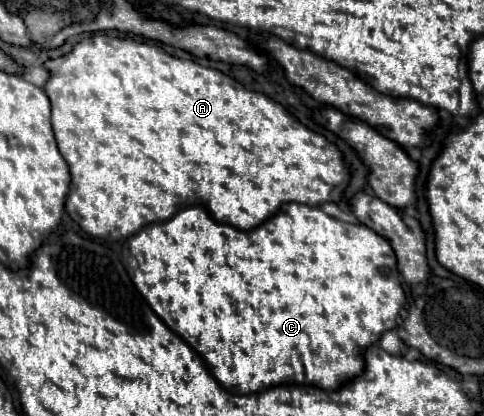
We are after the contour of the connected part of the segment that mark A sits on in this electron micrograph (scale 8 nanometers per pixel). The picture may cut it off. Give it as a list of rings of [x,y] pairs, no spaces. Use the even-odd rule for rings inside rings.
[[[95,33],[95,35],[89,35],[83,41],[79,41],[67,55],[57,57],[57,59],[47,59],[45,69],[51,75],[45,83],[45,93],[53,107],[53,131],[55,131],[57,147],[71,171],[71,187],[69,187],[69,195],[65,199],[65,211],[89,235],[127,239],[127,237],[135,235],[141,227],[145,227],[149,223],[157,223],[157,221],[167,221],[177,211],[181,211],[185,207],[193,207],[193,205],[201,205],[201,207],[209,209],[209,213],[219,223],[227,223],[227,225],[247,231],[247,229],[261,225],[271,215],[275,215],[281,203],[297,201],[297,203],[317,207],[327,201],[337,201],[349,181],[349,173],[345,169],[345,163],[343,163],[337,147],[331,145],[325,137],[321,137],[321,135],[309,131],[305,125],[301,125],[279,103],[267,99],[261,93],[245,89],[241,83],[223,75],[217,69],[209,69],[195,61],[173,57],[157,45],[149,45],[143,41],[129,39],[129,37],[109,37],[103,33]]]

